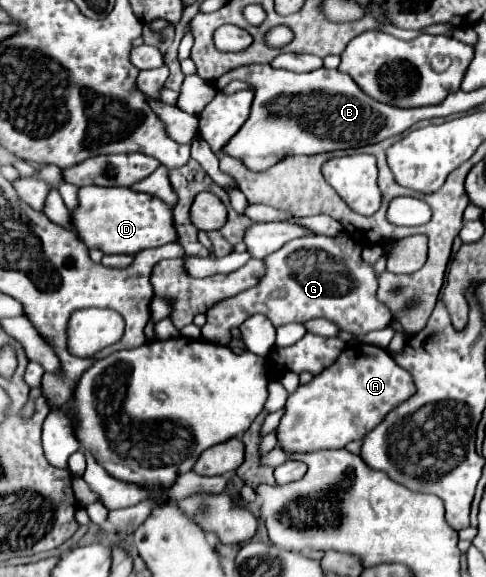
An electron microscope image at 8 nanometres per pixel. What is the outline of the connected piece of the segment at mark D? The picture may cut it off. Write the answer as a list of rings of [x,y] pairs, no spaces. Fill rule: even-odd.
[[[81,187],[79,207],[71,213],[79,239],[89,249],[101,249],[103,253],[135,255],[137,251],[161,247],[177,241],[173,227],[173,211],[159,197],[137,193],[125,187]]]

